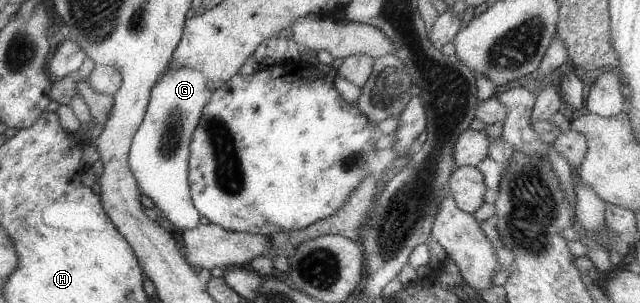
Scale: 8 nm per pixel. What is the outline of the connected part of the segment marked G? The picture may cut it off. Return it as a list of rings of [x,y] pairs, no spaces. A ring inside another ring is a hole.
[[[182,67],[174,70],[168,68],[152,89],[146,118],[133,138],[131,153],[129,154],[129,161],[139,182],[139,187],[143,194],[154,202],[155,213],[166,216],[172,224],[183,232],[196,228],[200,225],[200,218],[202,218],[191,193],[189,160],[191,157],[193,134],[196,127],[200,124],[204,109],[212,100],[215,90],[209,85],[208,77],[194,67]]]

